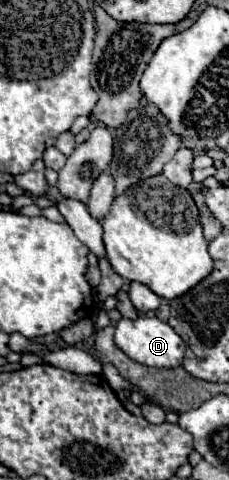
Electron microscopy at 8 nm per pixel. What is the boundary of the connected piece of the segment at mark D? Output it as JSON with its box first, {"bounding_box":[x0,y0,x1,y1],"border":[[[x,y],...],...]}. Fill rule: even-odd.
{"bounding_box":[115,317,185,367],"border":[[[139,317],[137,321],[121,319],[115,325],[115,345],[133,361],[147,367],[179,367],[185,353],[183,339],[157,317]]]}

